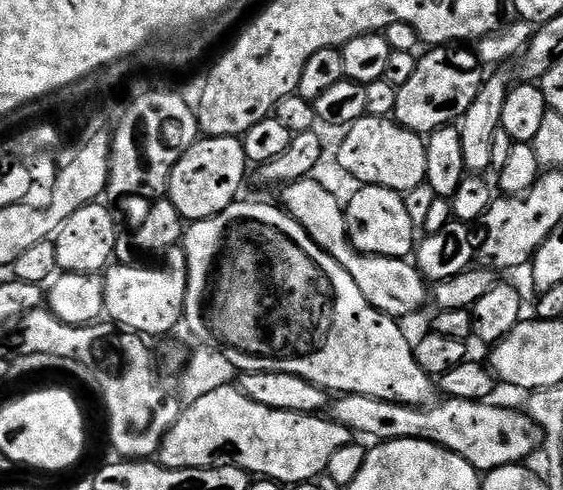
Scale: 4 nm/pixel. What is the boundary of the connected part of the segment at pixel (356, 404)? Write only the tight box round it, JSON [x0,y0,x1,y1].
[333,394,543,472]

